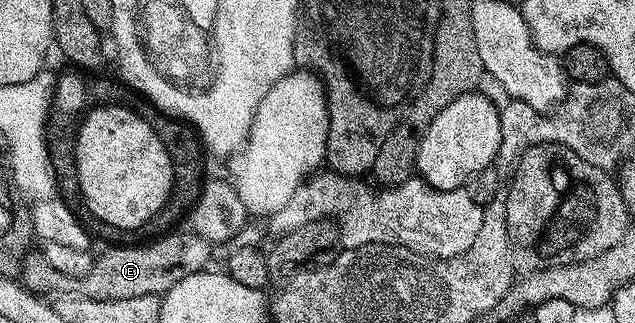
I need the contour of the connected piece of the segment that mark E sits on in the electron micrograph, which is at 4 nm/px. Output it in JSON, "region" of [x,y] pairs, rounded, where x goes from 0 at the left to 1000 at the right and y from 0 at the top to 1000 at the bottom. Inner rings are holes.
{"region":[[[274,709],[228,749],[235,752],[225,755],[224,765],[167,762],[167,777],[148,799],[143,833],[129,864],[113,864],[99,845],[87,845],[87,833],[80,833],[80,820],[71,805],[69,786],[47,783],[39,796],[30,864],[43,898],[63,920],[77,920],[85,907],[120,907],[132,926],[150,932],[200,932],[206,920],[252,920],[276,882],[282,882],[288,858],[301,858],[301,845],[313,845],[331,824],[332,759],[301,712]]]}

